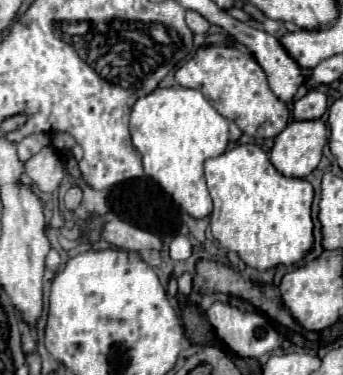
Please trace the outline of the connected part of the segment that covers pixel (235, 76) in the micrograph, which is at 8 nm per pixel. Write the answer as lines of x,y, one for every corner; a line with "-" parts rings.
200,46
194,56
176,70
176,82
184,88
200,88
204,98
224,118
234,120
238,128
252,138
274,138
288,124
288,106
274,98
274,92
270,90
260,64
252,54
242,52
234,46

